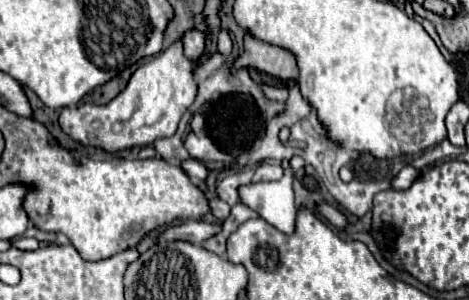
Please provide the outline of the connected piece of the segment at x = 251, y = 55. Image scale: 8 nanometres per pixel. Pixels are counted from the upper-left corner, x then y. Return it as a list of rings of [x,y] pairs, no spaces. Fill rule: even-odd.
[[[249,34],[245,38],[243,54],[239,54],[233,62],[233,70],[239,68],[255,68],[281,80],[297,80],[297,64],[287,50],[269,46],[261,40],[251,38]]]

